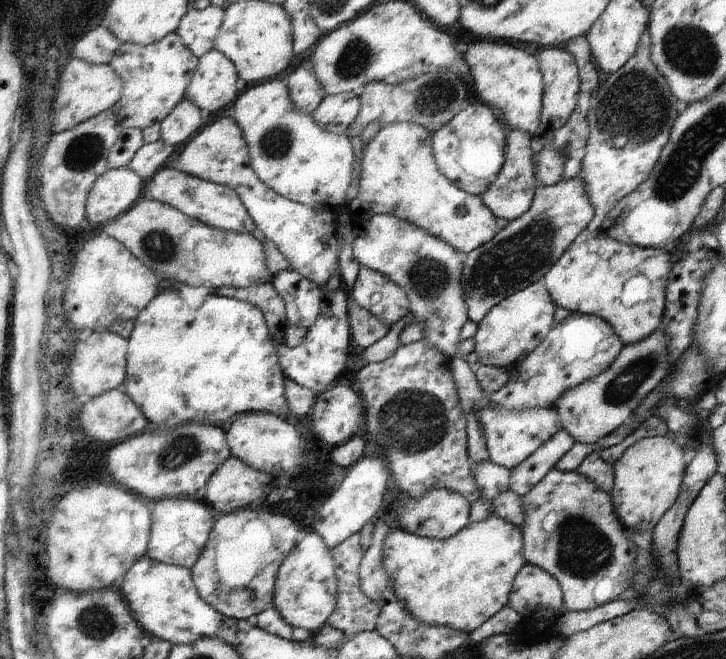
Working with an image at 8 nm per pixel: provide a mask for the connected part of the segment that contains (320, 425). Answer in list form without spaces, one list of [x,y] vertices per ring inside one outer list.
[[[338,384],[324,393],[318,393],[315,398],[313,411],[310,414],[312,419],[312,430],[314,434],[328,442],[332,447],[346,442],[356,433],[363,434],[365,416],[362,404],[362,396],[352,390],[350,385]]]

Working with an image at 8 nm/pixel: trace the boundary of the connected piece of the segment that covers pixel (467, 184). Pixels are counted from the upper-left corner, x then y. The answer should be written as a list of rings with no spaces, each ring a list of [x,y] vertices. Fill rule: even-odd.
[[[480,100],[470,102],[431,136],[434,158],[441,173],[453,182],[454,186],[479,197],[486,192],[484,188],[494,182],[505,161],[508,130],[495,117],[493,109]]]

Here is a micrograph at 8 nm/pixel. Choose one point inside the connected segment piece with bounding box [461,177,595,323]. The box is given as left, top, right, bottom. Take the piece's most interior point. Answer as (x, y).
(520, 254)

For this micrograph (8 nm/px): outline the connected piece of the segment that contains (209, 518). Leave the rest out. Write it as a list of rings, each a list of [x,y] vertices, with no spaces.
[[[170,497],[155,502],[151,513],[151,527],[145,556],[157,563],[176,565],[191,569],[214,526],[214,510],[204,501]]]

